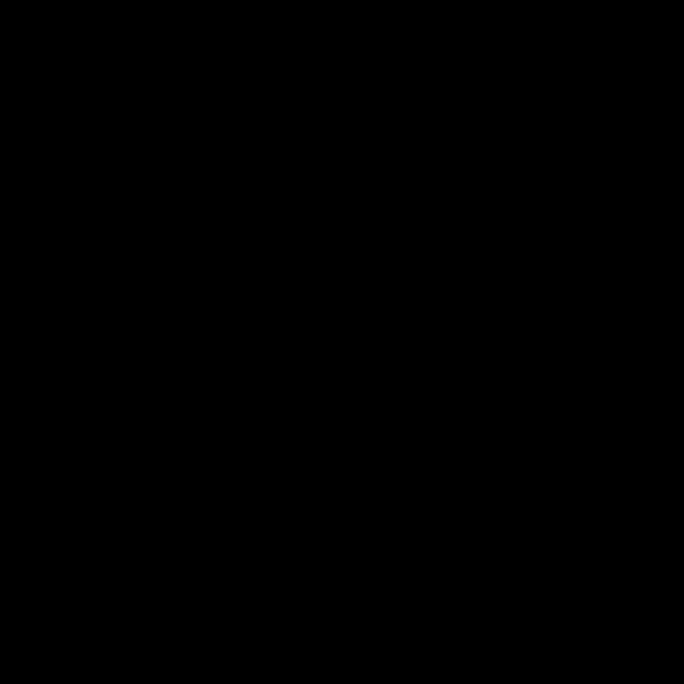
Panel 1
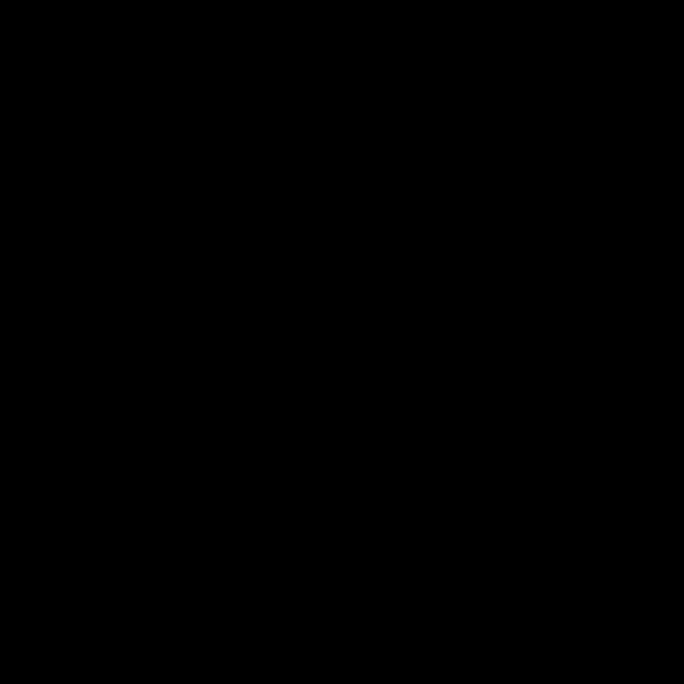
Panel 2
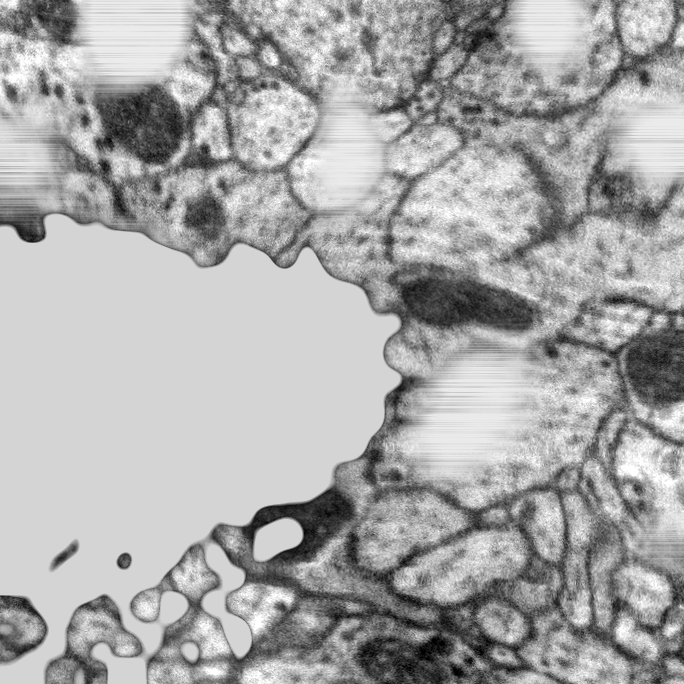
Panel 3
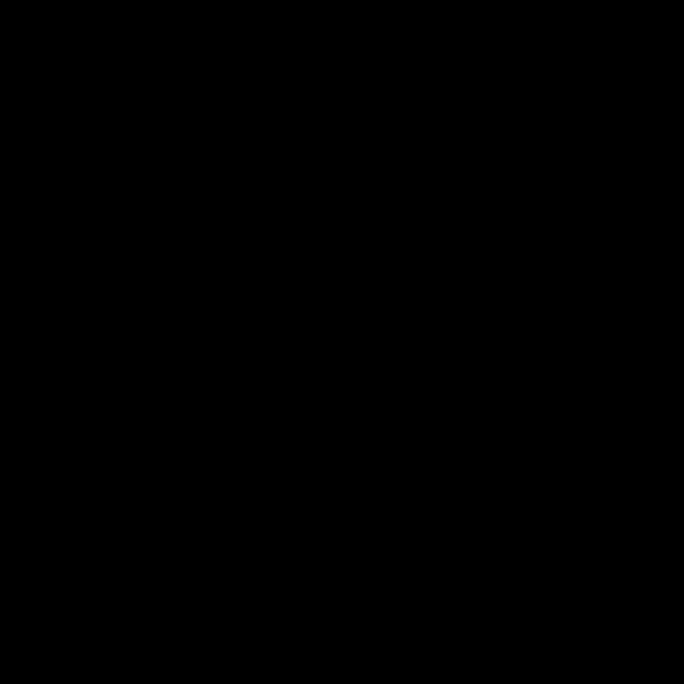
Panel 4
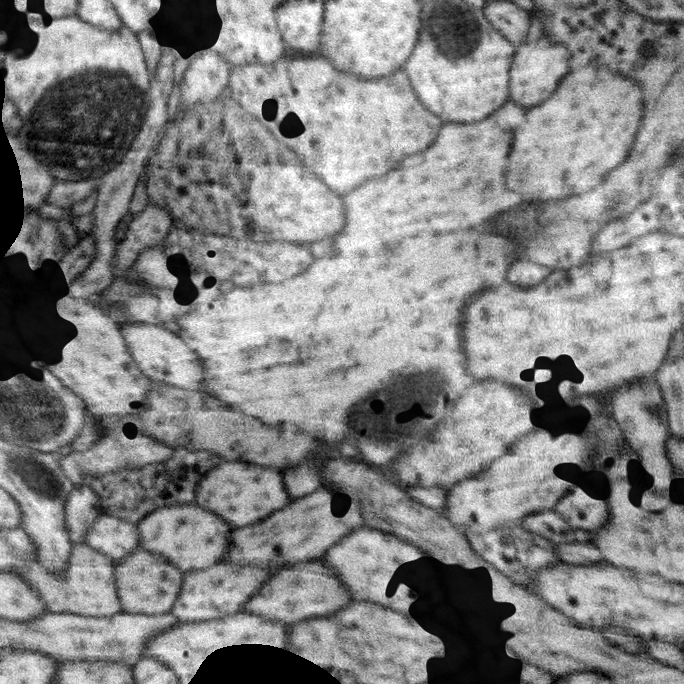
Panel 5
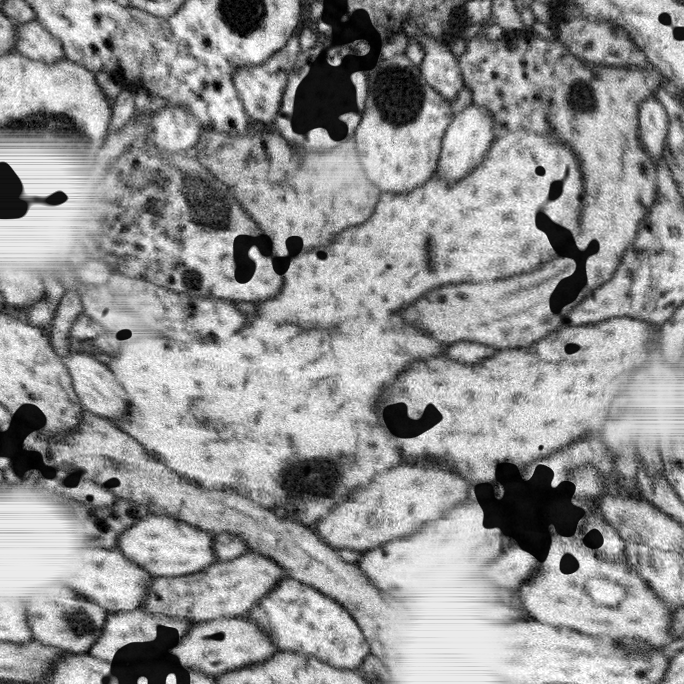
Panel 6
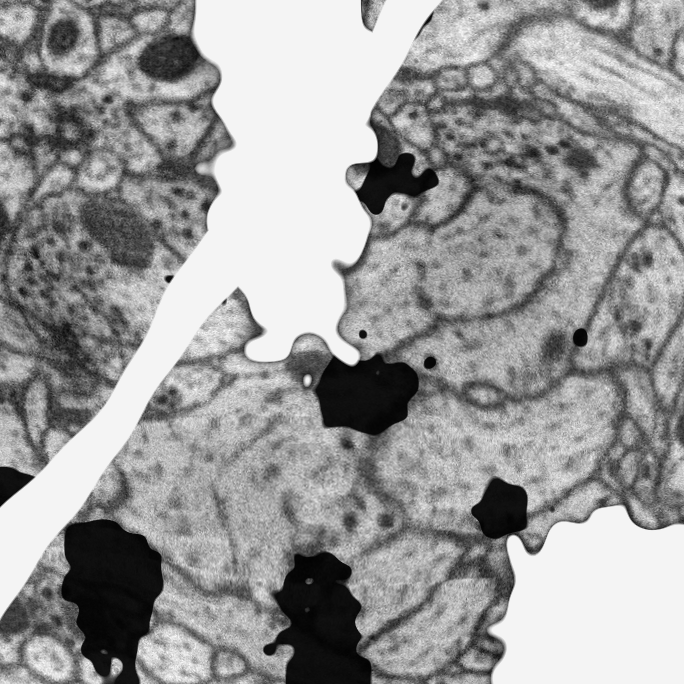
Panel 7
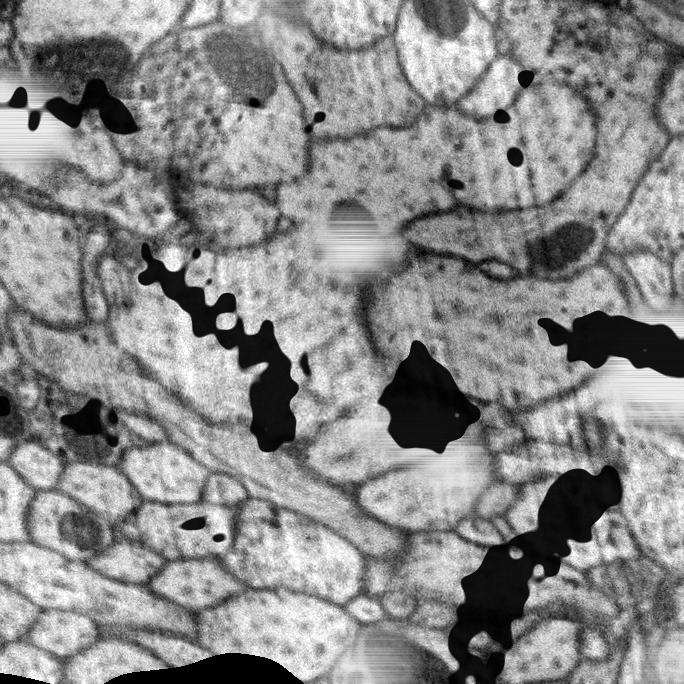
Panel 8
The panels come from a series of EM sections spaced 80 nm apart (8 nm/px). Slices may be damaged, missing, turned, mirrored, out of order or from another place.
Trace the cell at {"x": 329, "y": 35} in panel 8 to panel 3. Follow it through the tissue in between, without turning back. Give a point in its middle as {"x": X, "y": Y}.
{"x": 274, "y": 124}

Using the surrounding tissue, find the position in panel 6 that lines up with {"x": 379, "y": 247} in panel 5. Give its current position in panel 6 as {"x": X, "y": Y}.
{"x": 320, "y": 318}

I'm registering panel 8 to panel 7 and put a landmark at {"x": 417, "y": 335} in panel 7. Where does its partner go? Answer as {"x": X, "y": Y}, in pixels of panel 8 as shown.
{"x": 446, "y": 212}

